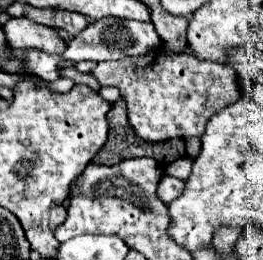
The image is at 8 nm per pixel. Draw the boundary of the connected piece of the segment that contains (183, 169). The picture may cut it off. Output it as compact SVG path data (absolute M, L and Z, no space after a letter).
M181 157L181 159L177 159L175 163L171 163L171 165L165 169L165 173L167 173L167 175L173 175L173 177L177 177L177 179L187 179L189 173L191 173L191 165L193 165L193 159L191 159L191 157Z

